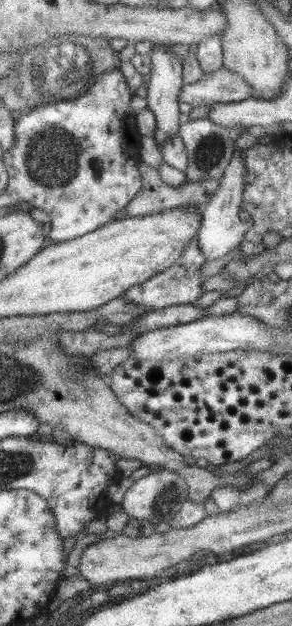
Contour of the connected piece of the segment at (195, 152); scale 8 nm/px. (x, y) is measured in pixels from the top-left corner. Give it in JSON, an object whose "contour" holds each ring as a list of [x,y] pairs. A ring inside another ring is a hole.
{"contour":[[[200,117],[194,120],[181,120],[177,135],[180,136],[187,153],[187,166],[184,171],[187,181],[220,178],[234,153],[233,141],[240,137],[244,130],[243,128],[216,125],[207,117]]]}

